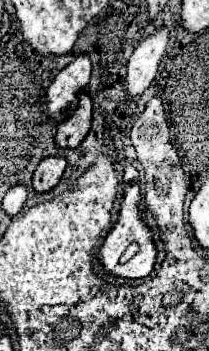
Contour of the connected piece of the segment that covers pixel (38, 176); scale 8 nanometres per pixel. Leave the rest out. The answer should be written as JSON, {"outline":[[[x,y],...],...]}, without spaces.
{"outline":[[[47,156],[45,160],[41,160],[37,170],[33,172],[33,188],[37,192],[51,190],[63,176],[65,166],[67,166],[67,160],[63,156]]]}

